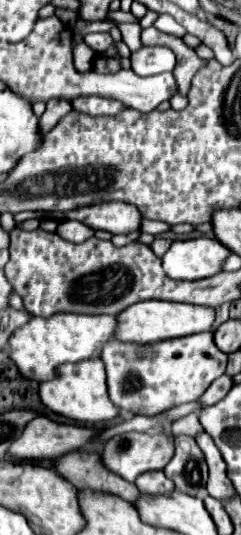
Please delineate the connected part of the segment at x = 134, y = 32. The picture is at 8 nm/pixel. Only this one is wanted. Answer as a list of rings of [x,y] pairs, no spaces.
[[[106,17],[106,21],[112,21],[112,23],[120,29],[122,41],[128,45],[130,51],[134,51],[134,49],[138,49],[138,47],[142,45],[142,41],[140,41],[140,31],[142,31],[142,29],[140,29],[138,23],[118,23],[118,21],[110,19],[110,17]]]

